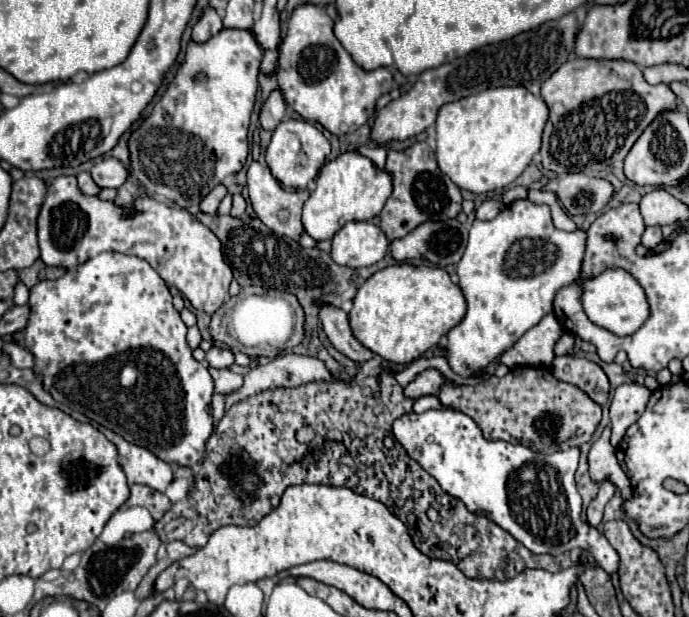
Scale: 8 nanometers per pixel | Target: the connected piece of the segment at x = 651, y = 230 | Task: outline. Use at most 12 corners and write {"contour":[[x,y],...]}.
{"contour":[[649,226],[643,232],[641,244],[653,250],[663,242],[659,226]]}

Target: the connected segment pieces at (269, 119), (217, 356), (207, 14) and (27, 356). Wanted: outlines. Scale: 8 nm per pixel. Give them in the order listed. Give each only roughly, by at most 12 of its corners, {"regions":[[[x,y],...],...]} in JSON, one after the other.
{"regions":[[[273,90],[261,108],[261,126],[273,130],[283,120],[285,98]],[[217,346],[205,354],[209,366],[229,368],[233,352]],[[207,6],[191,38],[205,42],[223,30],[215,8]],[[7,342],[5,352],[17,368],[33,368],[35,356],[23,346]]]}

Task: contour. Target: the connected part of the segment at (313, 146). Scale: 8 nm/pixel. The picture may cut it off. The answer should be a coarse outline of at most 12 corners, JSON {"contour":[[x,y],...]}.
{"contour":[[283,120],[267,146],[271,174],[307,188],[331,146],[307,120]]}

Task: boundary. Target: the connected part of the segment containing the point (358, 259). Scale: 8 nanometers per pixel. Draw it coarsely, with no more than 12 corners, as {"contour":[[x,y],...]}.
{"contour":[[349,222],[331,240],[337,264],[377,264],[389,240],[373,222]]}

